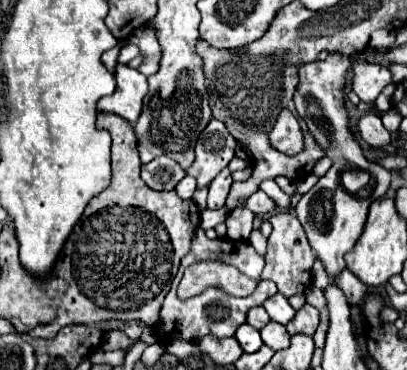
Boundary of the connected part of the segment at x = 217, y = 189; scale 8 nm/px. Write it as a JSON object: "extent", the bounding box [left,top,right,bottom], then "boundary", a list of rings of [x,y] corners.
{"extent":[207,168,233,208],"boundary":[[[225,168],[223,172],[219,172],[219,176],[213,178],[211,182],[211,188],[209,188],[209,196],[207,196],[207,208],[223,208],[225,206],[225,200],[227,200],[227,194],[229,194],[229,188],[233,184],[233,178],[231,178],[231,170]]]}

